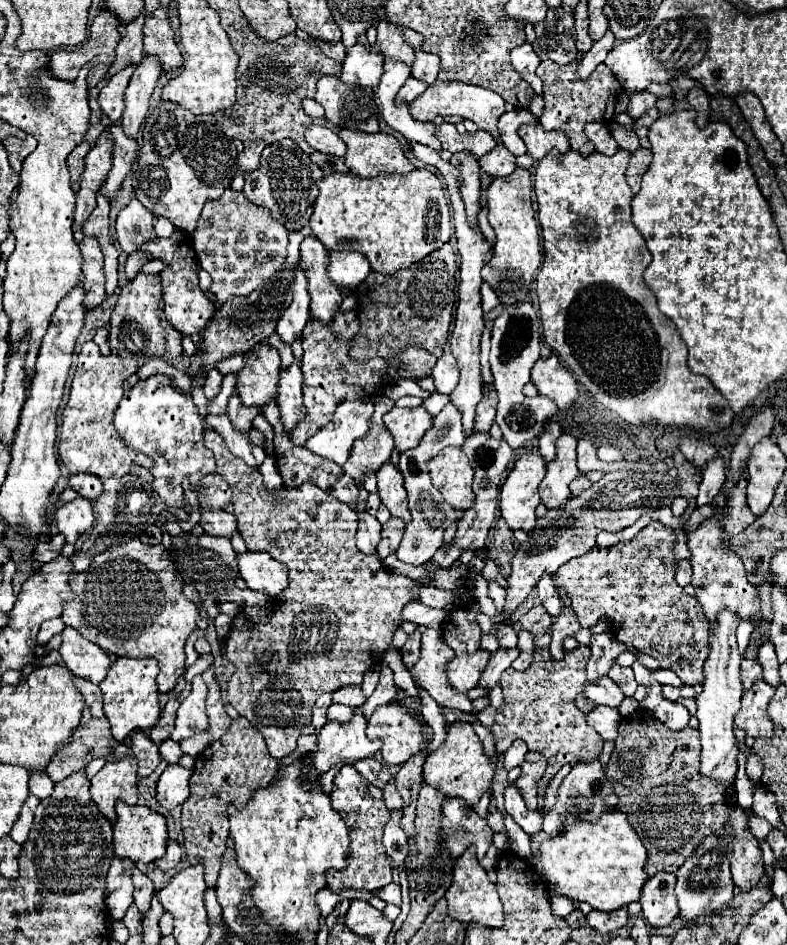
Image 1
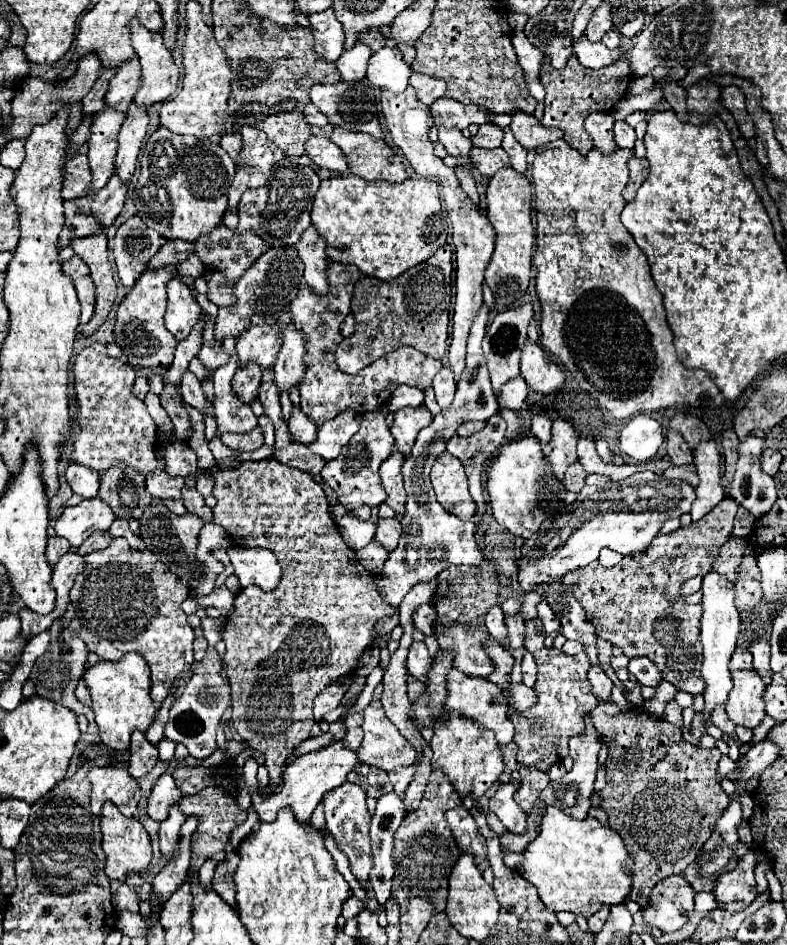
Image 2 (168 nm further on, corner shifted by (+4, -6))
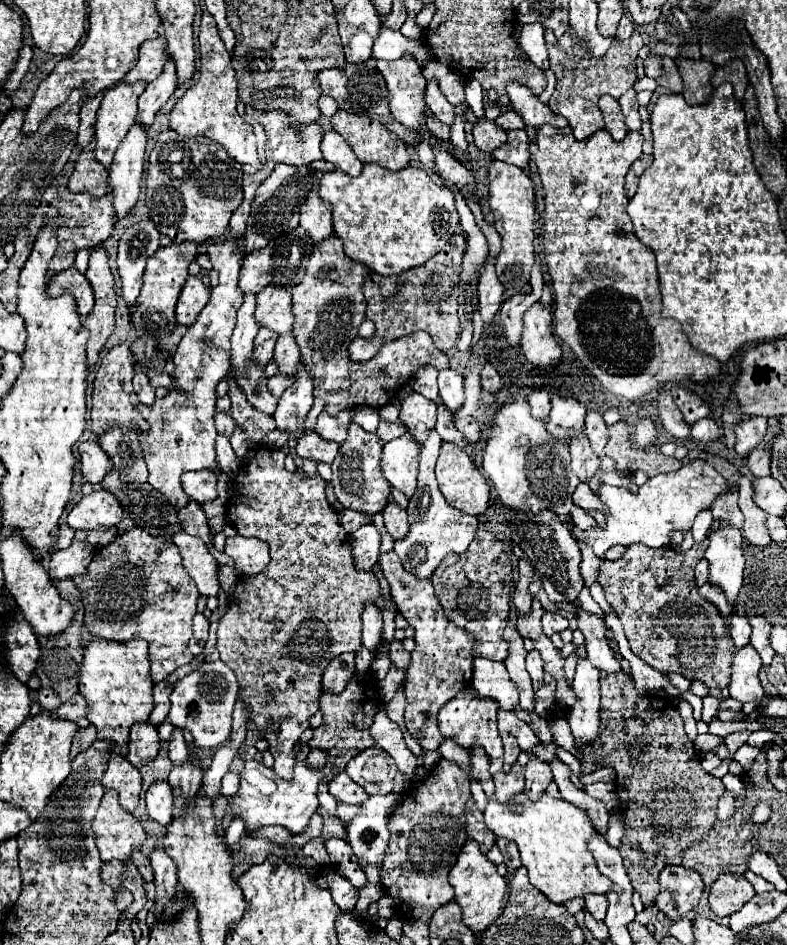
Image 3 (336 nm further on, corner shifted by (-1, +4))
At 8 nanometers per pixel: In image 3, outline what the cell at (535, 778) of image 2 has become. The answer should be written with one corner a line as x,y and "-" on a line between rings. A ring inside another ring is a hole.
531,759
525,767
525,795
531,801
537,801
545,793
551,779
553,779
551,767
539,759

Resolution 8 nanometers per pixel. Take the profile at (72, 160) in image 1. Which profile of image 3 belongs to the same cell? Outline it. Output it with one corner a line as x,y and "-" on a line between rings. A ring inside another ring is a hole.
83,149
75,161
75,171
69,177
67,187
71,191
87,191
93,197
101,197
109,189
109,173
103,169
99,161
95,161
95,155
91,149

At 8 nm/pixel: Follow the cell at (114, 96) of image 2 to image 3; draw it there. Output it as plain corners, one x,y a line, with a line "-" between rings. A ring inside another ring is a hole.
165,39
145,41
139,49
137,63
133,65
133,69
127,71
127,75
121,79
121,83
137,83
137,81
151,83
165,65
165,57
167,57
165,49
167,49

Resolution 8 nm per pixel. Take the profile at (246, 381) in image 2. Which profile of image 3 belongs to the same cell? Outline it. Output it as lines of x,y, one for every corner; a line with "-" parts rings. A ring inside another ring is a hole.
259,329
257,337
255,337
255,347
253,347
253,361
257,365
265,367
271,361
275,339
277,337
273,337
273,333
269,333
269,329

